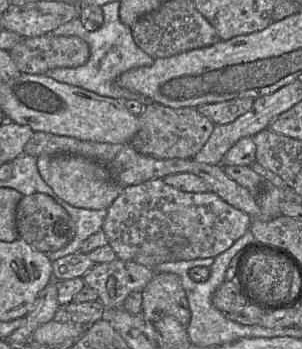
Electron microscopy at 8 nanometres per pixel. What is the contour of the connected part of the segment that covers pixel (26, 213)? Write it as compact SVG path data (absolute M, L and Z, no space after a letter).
M33 193L21 198L16 208L16 228L19 238L43 253L61 249L73 240L76 233L75 223L68 212L52 197L43 193Z

